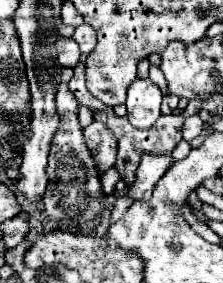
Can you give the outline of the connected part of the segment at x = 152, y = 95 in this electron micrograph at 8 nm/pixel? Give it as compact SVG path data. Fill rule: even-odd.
M137 78L127 92L127 118L135 128L151 128L161 116L161 90L149 78Z

